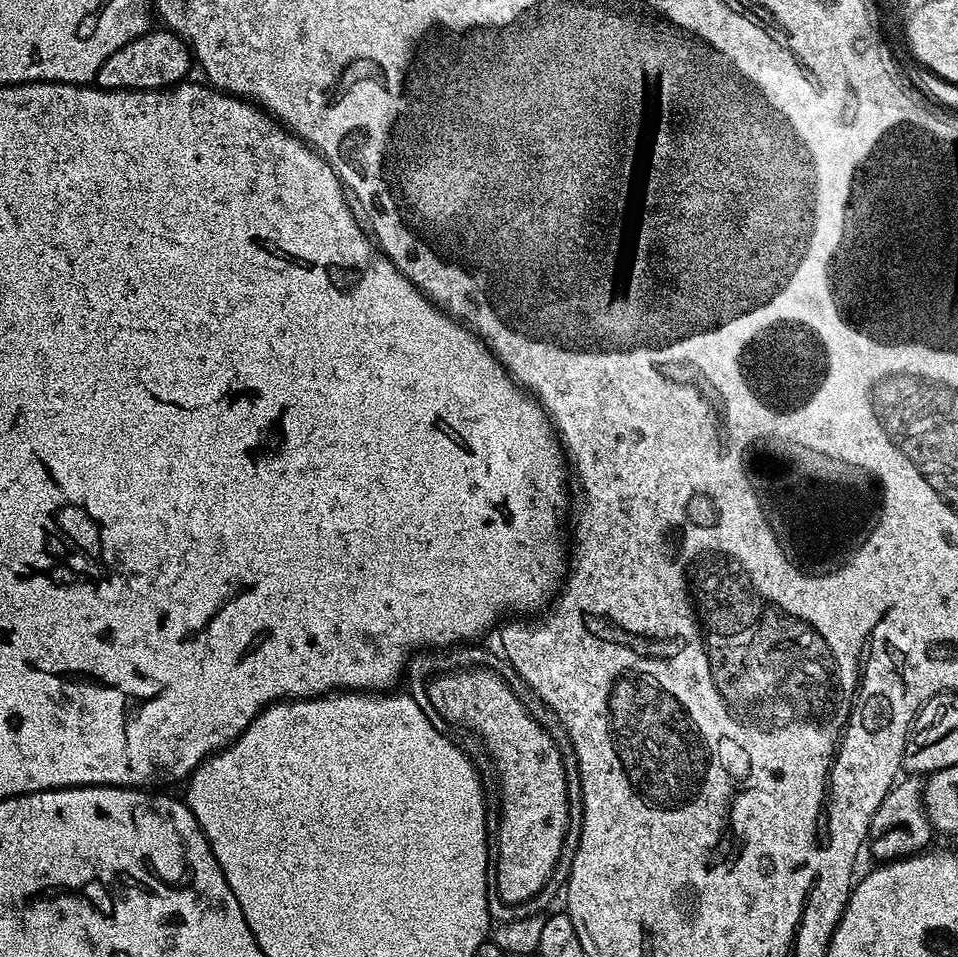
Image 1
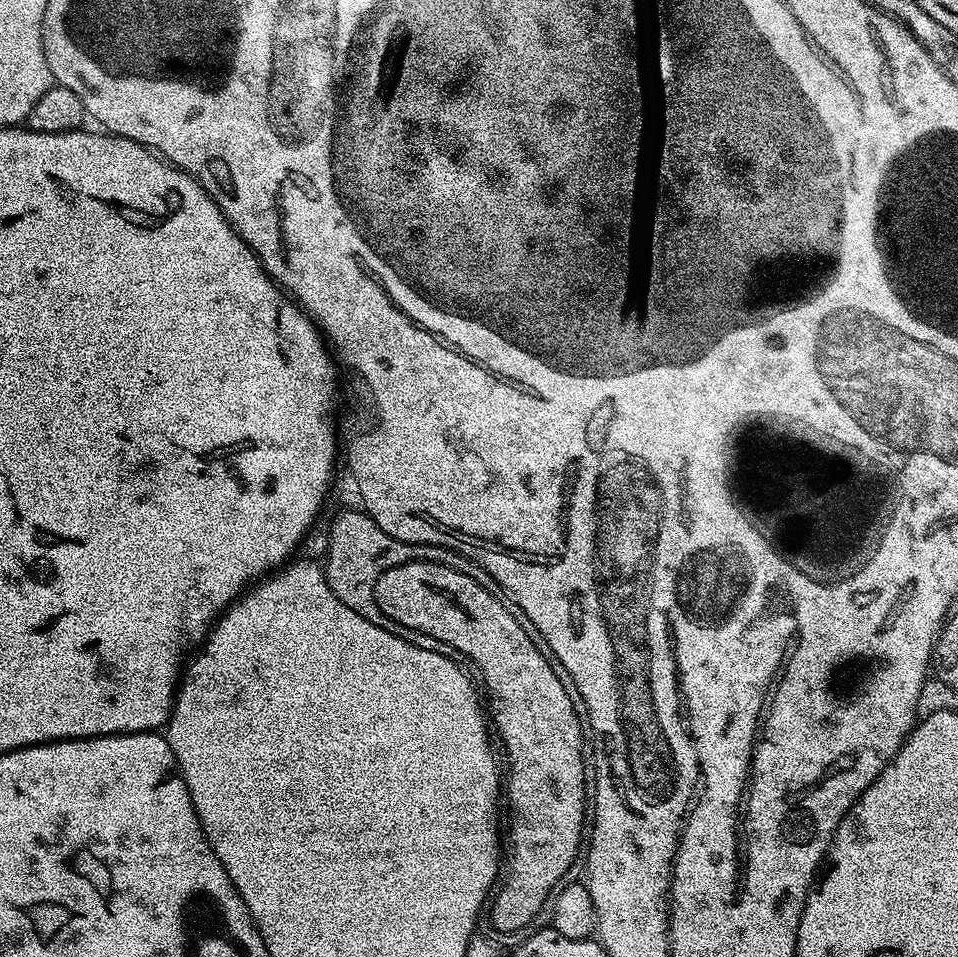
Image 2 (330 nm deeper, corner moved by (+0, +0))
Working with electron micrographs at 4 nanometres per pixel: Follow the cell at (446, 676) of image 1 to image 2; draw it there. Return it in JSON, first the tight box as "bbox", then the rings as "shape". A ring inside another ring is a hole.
{"bbox":[374,560,589,937],"shape":[[[411,560],[402,566],[394,566],[378,578],[374,594],[385,621],[393,620],[388,622],[401,624],[412,632],[421,632],[437,640],[432,641],[437,645],[445,644],[440,646],[453,648],[448,649],[453,653],[461,652],[469,656],[484,675],[484,684],[492,699],[490,720],[495,735],[497,732],[504,738],[504,752],[508,755],[506,804],[508,800],[512,807],[512,833],[509,836],[507,833],[506,840],[512,843],[512,853],[509,856],[507,853],[502,879],[484,903],[482,924],[495,937],[520,933],[529,925],[534,925],[536,918],[544,911],[544,905],[555,900],[557,892],[564,887],[568,871],[579,858],[582,829],[589,824],[586,812],[584,816],[586,766],[582,762],[582,729],[572,696],[568,696],[568,688],[564,688],[560,676],[556,676],[556,667],[552,664],[556,656],[554,650],[544,652],[544,648],[540,648],[540,644],[528,636],[528,628],[520,624],[520,619],[510,614],[507,603],[495,596],[497,593],[493,589],[483,588],[476,577],[467,576],[448,562],[435,564],[429,560]]]}

